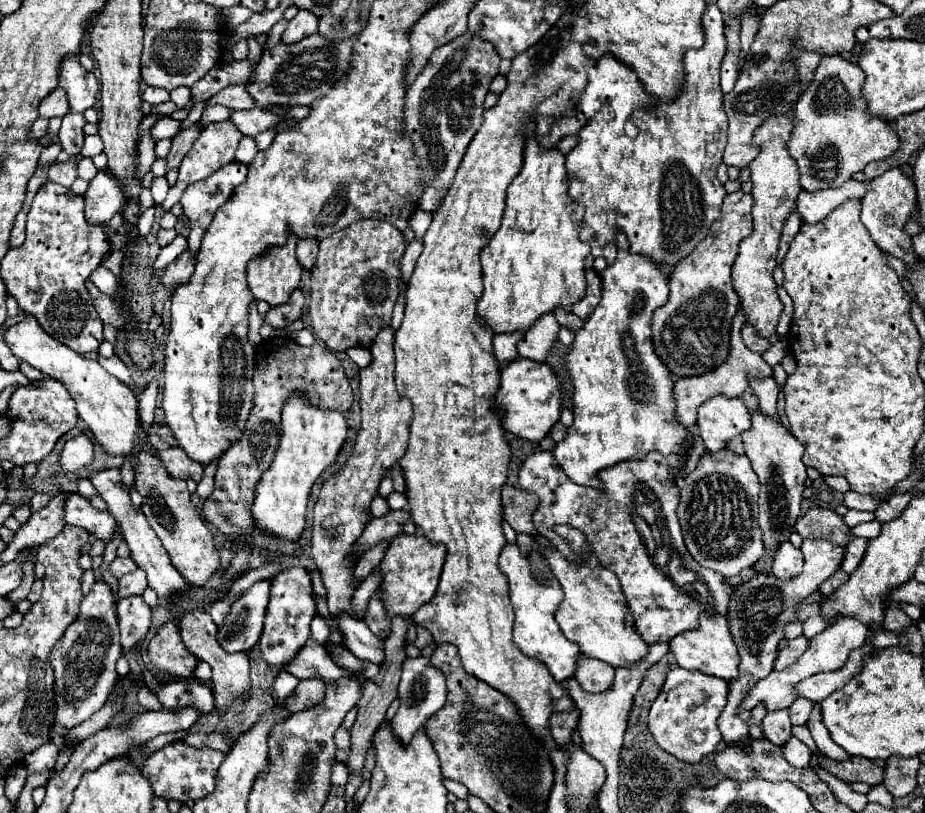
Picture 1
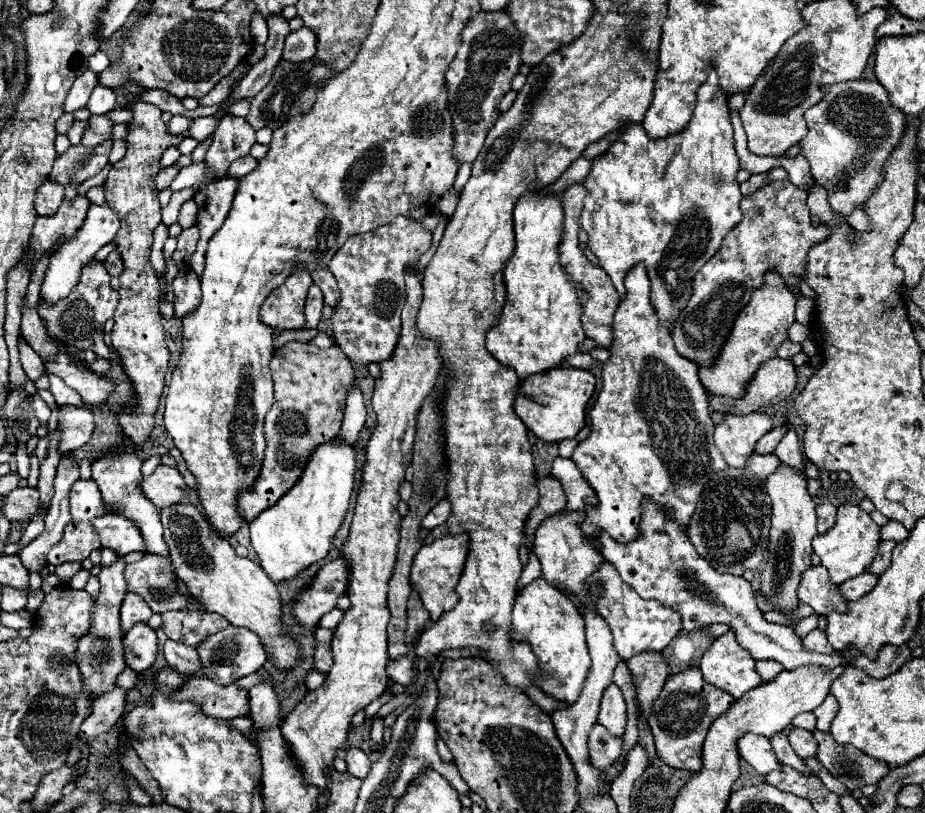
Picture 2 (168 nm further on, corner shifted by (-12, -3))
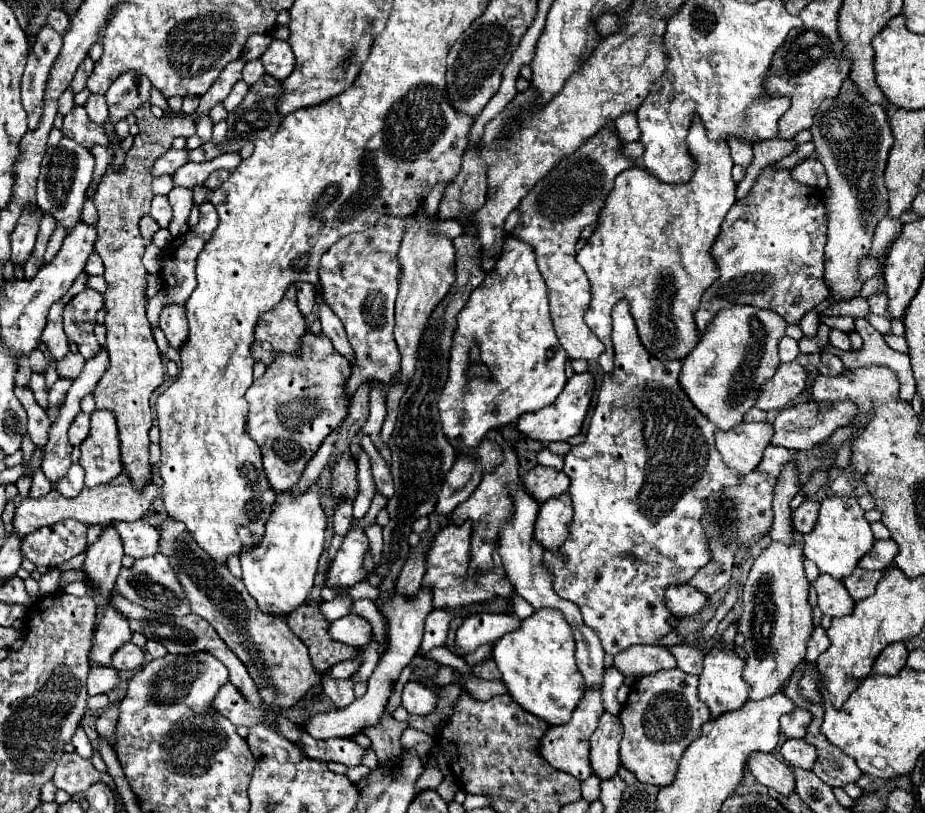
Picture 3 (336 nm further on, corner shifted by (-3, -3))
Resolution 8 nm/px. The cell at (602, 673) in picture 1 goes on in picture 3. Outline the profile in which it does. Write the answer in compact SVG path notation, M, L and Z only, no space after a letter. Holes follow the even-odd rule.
M601 713L599 725L591 735L591 765L593 773L601 779L609 779L619 769L619 737L623 725L611 713Z

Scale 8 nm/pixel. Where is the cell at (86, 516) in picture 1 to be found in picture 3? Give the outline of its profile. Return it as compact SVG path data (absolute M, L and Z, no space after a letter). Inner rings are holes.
M143 519L131 521L131 523L113 521L113 527L115 527L115 531L119 533L119 537L123 541L125 555L141 559L141 557L149 557L149 555L157 553L159 533L147 521L143 521Z

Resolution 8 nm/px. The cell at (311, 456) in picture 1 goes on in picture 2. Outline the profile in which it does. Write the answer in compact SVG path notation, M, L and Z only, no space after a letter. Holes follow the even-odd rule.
M338 439L320 445L312 453L300 481L276 505L262 511L250 523L252 547L260 559L260 567L274 583L284 583L296 577L306 567L328 555L346 517L350 493L354 489L354 457L354 447L338 443Z

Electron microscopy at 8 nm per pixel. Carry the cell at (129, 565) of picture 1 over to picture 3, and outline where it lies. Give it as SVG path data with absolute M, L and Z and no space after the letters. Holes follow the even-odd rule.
M155 553L155 555L145 557L145 559L135 559L133 567L129 567L129 569L121 567L115 589L117 589L119 595L123 595L129 601L135 601L135 603L139 603L145 609L151 609L155 613L165 613L165 615L173 615L173 617L191 613L189 601L183 593L183 587L179 585L173 569L169 565L169 559L161 553Z

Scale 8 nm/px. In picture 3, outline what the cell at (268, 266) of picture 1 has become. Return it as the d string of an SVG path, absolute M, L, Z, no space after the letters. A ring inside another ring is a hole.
M293 285L291 289L287 289L283 301L279 301L275 309L259 317L259 325L255 327L255 341L251 347L253 359L269 365L271 359L281 351L295 353L299 349L299 337L305 331L307 325L297 309L295 285Z

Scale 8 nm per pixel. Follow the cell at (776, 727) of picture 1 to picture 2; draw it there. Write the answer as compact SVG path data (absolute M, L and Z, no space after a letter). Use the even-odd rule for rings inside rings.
M794 727L794 729L790 731L788 739L790 739L790 745L792 745L792 749L796 751L798 757L802 757L802 759L816 757L816 749L818 749L818 745L816 745L816 739L812 737L810 731L796 729L796 727Z

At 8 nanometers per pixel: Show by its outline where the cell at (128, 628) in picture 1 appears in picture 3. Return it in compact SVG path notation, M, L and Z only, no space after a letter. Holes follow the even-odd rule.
M127 641L125 645L121 645L115 651L115 657L113 657L111 665L117 671L133 671L133 669L139 669L143 665L143 659L145 659L145 651L139 645Z

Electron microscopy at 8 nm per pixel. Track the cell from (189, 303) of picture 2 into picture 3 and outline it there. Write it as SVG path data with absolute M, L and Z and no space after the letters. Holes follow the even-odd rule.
M175 303L167 305L161 311L159 327L163 329L169 345L179 349L187 341L187 333L189 333L189 323L187 323L187 315L185 315L185 307L183 305L175 305Z

